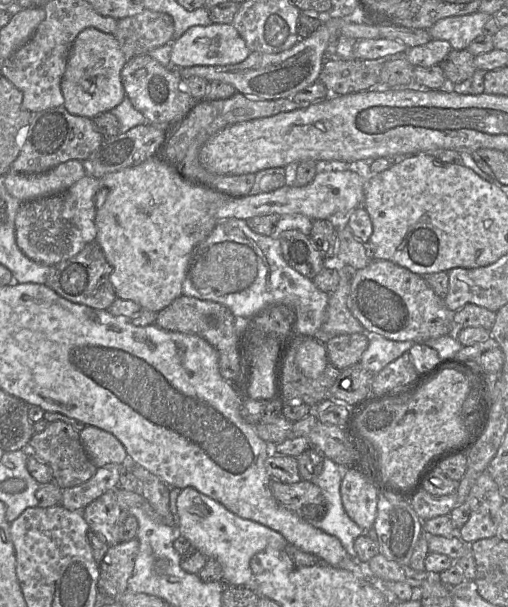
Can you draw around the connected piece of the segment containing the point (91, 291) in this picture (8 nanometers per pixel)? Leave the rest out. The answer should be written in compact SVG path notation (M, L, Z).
M95 240L87 244L74 257L49 267L50 273L45 285L72 303L107 310L117 298L110 282L111 266Z

